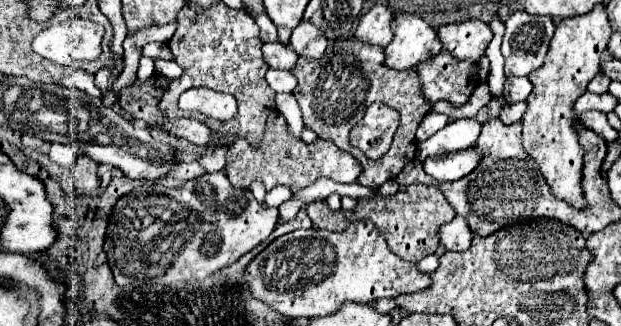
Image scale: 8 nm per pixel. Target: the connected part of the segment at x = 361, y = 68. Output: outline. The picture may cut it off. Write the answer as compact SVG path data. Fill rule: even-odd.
M340 38L340 40L328 42L326 56L322 56L322 60L306 60L306 56L300 56L292 74L298 78L294 96L302 108L306 128L314 130L318 138L332 140L338 148L342 148L344 152L350 152L352 156L360 160L362 174L358 176L358 182L362 186L374 186L374 184L380 186L388 180L394 180L398 172L410 160L414 160L416 128L422 122L422 118L432 110L432 104L426 102L426 98L422 96L422 84L414 68L404 70L404 72L386 68L382 48L374 44L358 42L354 38ZM376 100L396 108L402 120L394 134L392 148L386 152L386 156L378 160L368 160L358 148L350 144L348 134L350 134L350 128L364 116L362 110L366 110Z

